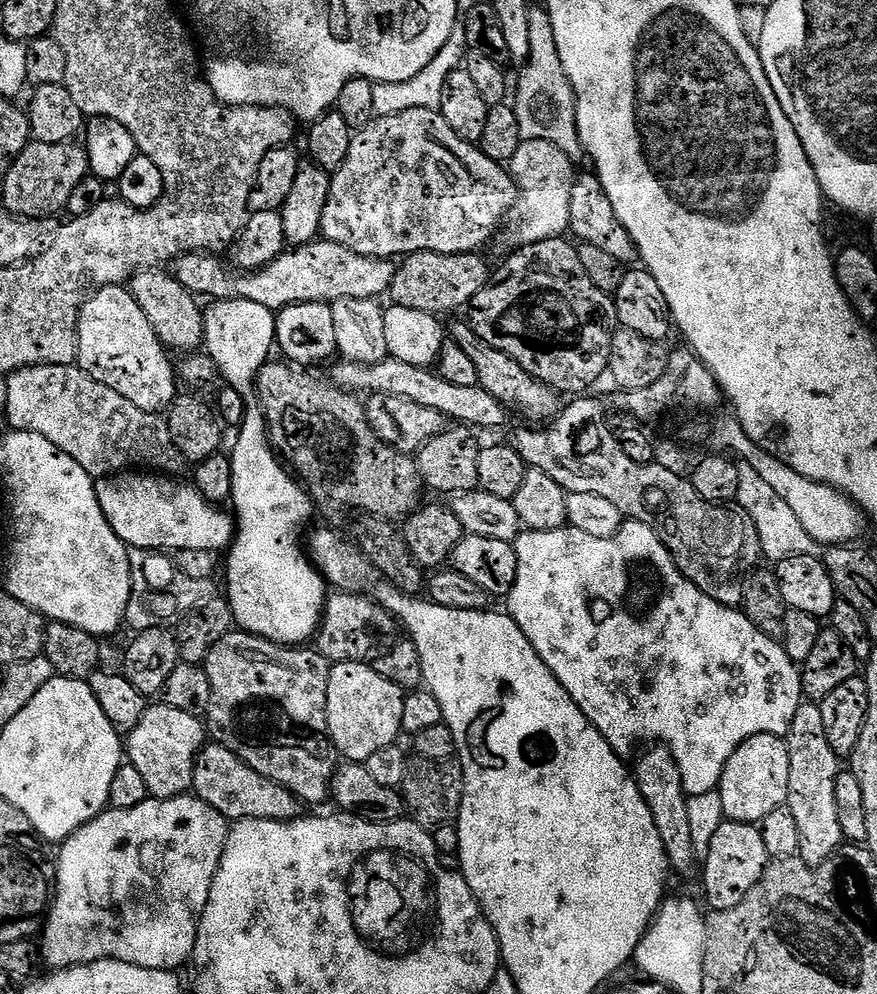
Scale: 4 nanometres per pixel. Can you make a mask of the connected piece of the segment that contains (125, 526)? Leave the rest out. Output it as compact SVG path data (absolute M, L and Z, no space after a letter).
M129 470L127 472L119 473L115 476L106 476L95 481L96 493L98 494L98 502L102 506L102 514L106 514L106 518L110 522L110 526L114 530L114 534L124 543L129 549L142 548L145 550L175 550L181 552L182 550L210 550L214 553L219 553L221 550L227 549L234 539L234 520L231 515L228 516L217 505L212 504L205 498L198 489L191 483L180 484L179 479L169 478L163 474L145 474L140 470Z

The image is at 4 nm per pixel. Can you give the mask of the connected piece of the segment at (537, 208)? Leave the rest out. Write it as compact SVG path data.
M524 140L518 146L514 167L518 196L522 204L524 200L524 221L517 226L516 233L512 236L513 245L523 246L563 237L569 231L574 162L550 142Z

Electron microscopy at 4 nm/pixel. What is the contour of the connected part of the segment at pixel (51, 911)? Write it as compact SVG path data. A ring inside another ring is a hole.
M195 794L171 796L165 800L149 798L130 810L112 808L105 810L80 827L73 836L59 845L60 865L54 868L54 899L46 913L44 924L44 942L42 941L42 956L49 964L49 969L59 970L72 968L75 964L93 964L99 960L117 960L130 962L134 966L142 966L150 970L166 970L176 972L187 965L192 959L192 951L198 938L198 926L202 914L206 910L206 902L210 898L210 886L214 882L214 874L222 862L222 854L226 850L230 822L214 806L202 802Z

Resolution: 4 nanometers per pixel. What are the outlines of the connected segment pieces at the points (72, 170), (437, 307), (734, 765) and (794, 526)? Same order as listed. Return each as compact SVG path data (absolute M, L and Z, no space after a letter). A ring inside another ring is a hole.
M30 142L10 166L2 182L4 188L3 211L23 216L25 220L42 220L63 213L70 202L70 194L84 176L89 175L87 151L79 143L51 144Z
M413 252L410 256L405 256L399 261L396 273L392 279L392 287L390 289L390 297L392 296L391 303L395 306L406 306L407 308L413 308L414 310L422 310L423 312L431 312L433 314L441 314L440 312L454 312L450 314L456 314L459 308L467 309L472 303L472 299L478 294L478 290L482 290L490 283L490 271L484 265L484 260L480 257L480 254L473 254L470 252L459 252L458 254L438 254L437 252Z
M754 734L734 754L730 754L730 762L722 770L718 797L720 808L727 819L743 824L759 825L761 820L770 814L770 810L778 810L788 803L790 790L790 750L785 737L774 734Z
M741 463L738 470L738 494L735 503L739 511L751 520L760 539L760 555L765 561L779 562L786 558L814 558L820 556L822 546L806 530L802 530L802 522L794 515L794 510L786 506L782 497L754 470L754 466Z

